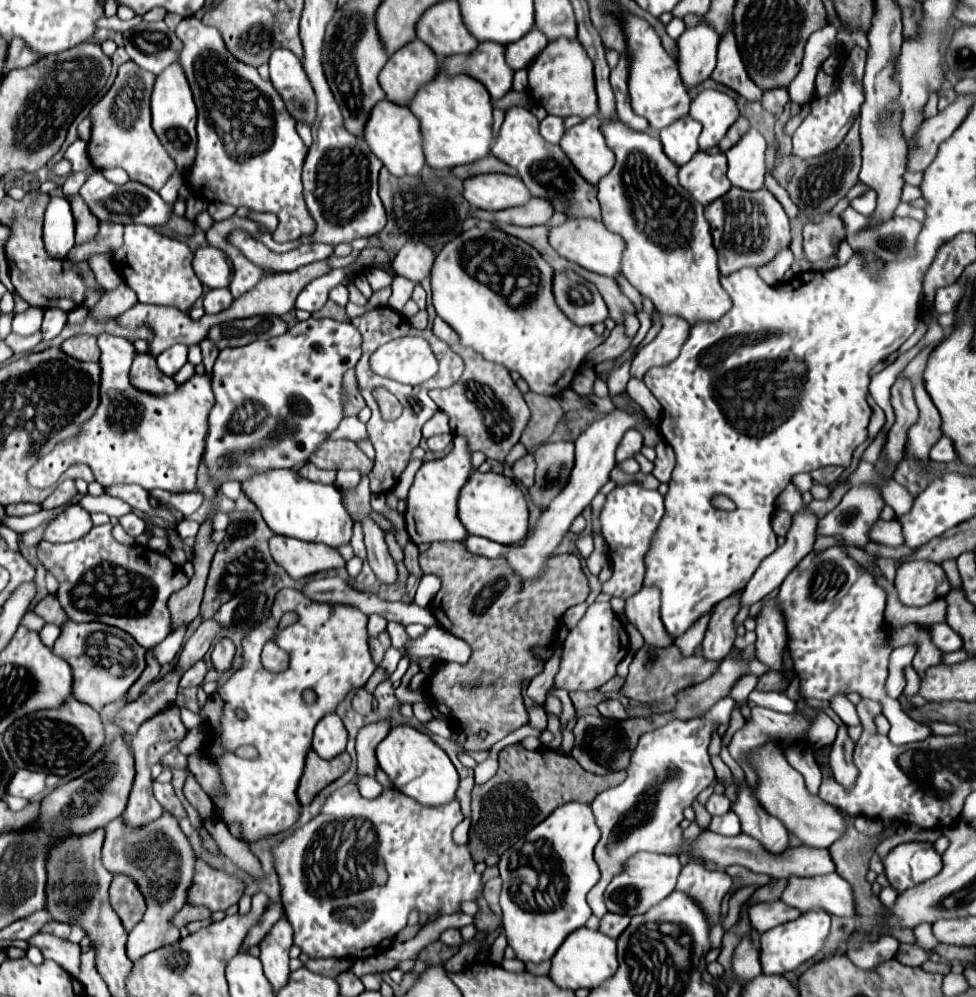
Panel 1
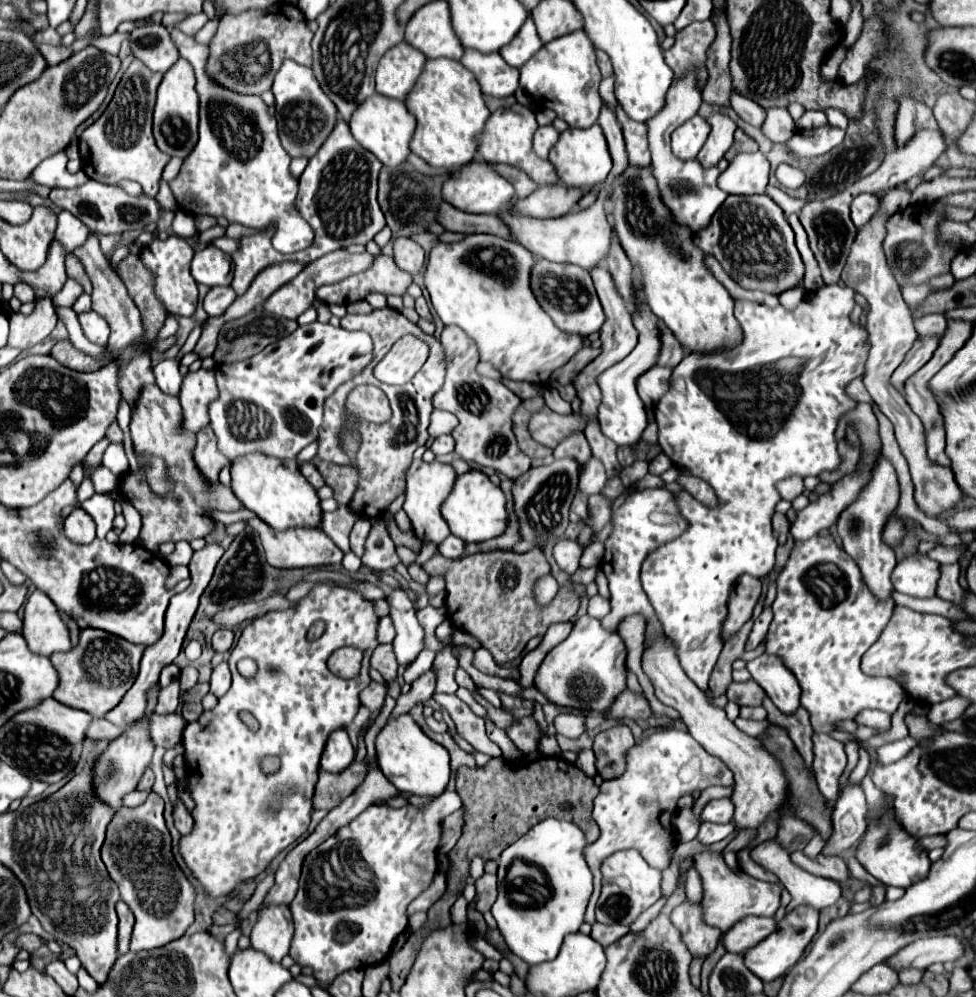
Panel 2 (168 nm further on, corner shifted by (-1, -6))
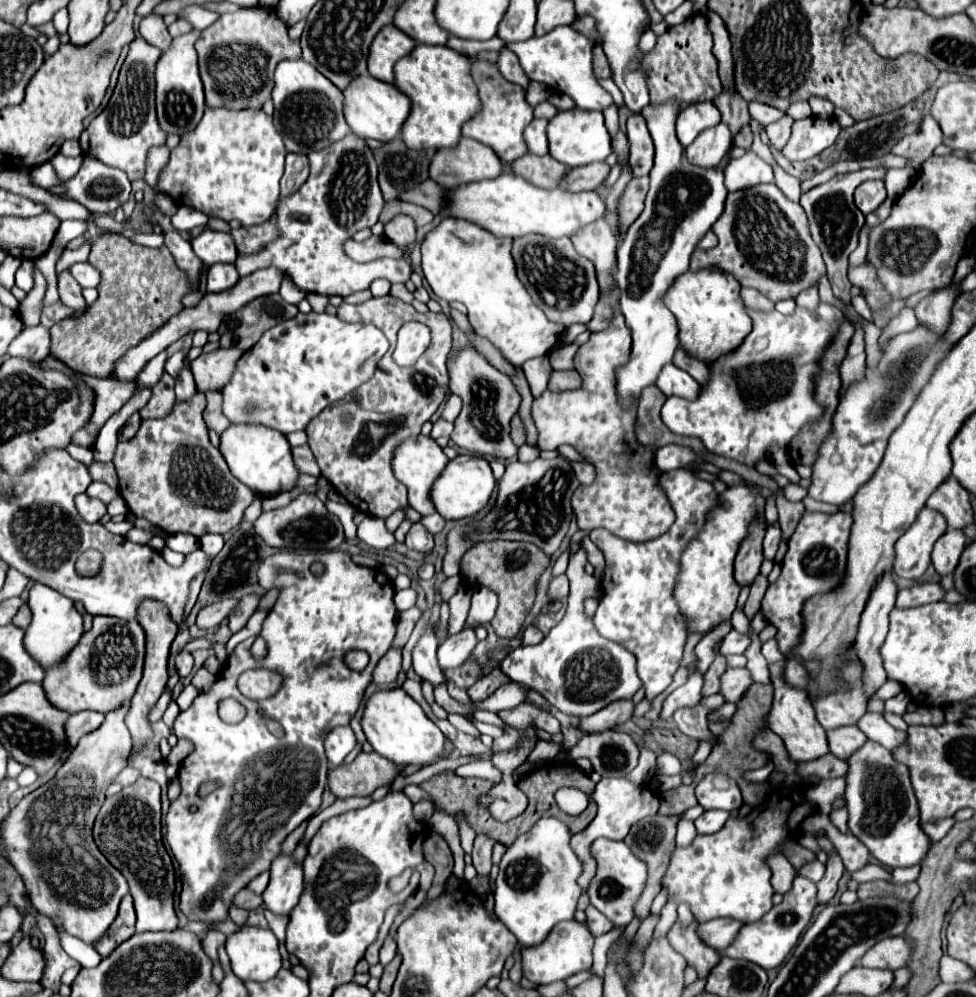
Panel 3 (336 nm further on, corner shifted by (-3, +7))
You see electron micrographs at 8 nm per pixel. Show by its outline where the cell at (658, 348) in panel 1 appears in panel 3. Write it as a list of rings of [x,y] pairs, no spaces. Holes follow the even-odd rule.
[[[673,363],[665,365],[663,371],[657,377],[657,387],[667,395],[675,395],[675,397],[683,397],[683,399],[697,399],[701,385],[687,375],[685,371],[681,371],[679,367],[675,367]]]

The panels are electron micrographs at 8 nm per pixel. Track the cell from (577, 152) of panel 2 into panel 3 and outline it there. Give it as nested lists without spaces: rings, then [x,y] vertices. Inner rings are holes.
[[[579,107],[569,111],[559,111],[547,127],[549,135],[549,153],[557,161],[561,161],[567,167],[581,167],[589,165],[593,161],[605,161],[611,153],[611,137],[607,133],[607,127],[603,123],[601,111],[581,111]]]

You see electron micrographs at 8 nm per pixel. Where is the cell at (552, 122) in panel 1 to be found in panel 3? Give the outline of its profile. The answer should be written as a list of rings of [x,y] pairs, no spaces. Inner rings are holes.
[[[533,119],[529,125],[527,125],[527,129],[525,129],[525,143],[527,143],[527,149],[529,149],[529,153],[533,153],[533,155],[545,155],[545,153],[549,153],[547,151],[547,133],[545,133],[545,129],[547,129],[547,119]]]

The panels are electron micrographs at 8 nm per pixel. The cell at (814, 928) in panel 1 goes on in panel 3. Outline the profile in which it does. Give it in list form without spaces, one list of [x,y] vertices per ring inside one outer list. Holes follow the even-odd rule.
[[[797,877],[793,881],[791,891],[785,893],[783,901],[779,905],[775,905],[759,921],[743,925],[741,933],[737,933],[735,941],[721,955],[723,957],[731,957],[731,959],[745,959],[745,961],[751,961],[751,963],[755,963],[755,965],[759,965],[763,969],[775,969],[775,967],[779,967],[785,961],[785,957],[789,955],[789,951],[797,945],[803,929],[811,921],[813,909],[817,905],[815,893],[817,893],[817,887],[815,887],[815,883],[811,879]]]

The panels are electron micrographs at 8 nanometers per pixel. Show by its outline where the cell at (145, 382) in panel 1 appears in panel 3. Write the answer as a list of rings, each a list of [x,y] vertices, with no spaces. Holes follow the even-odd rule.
[[[197,393],[189,403],[175,403],[171,415],[155,421],[143,421],[137,435],[129,441],[119,441],[113,457],[113,465],[119,475],[119,493],[125,499],[129,511],[135,517],[145,517],[165,533],[189,533],[201,537],[205,533],[227,533],[239,527],[245,509],[255,499],[239,479],[233,479],[223,455],[209,441],[207,427],[203,421],[205,395]]]

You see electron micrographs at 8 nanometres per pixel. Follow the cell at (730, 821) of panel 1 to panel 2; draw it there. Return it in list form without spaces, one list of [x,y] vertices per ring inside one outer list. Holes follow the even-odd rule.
[[[701,822],[701,828],[699,828],[699,834],[697,834],[697,840],[703,842],[703,844],[715,844],[715,842],[725,840],[733,830],[735,830],[733,822],[727,822],[727,824]]]

